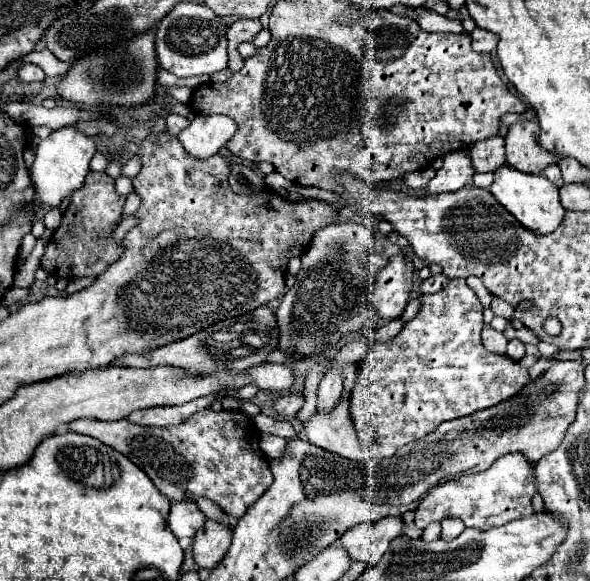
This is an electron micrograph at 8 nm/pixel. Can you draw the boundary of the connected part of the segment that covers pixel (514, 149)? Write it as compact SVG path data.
M521 119L509 127L505 137L505 161L507 165L523 171L523 173L541 173L547 165L557 163L559 157L553 153L545 153L545 149L537 147L539 123Z

